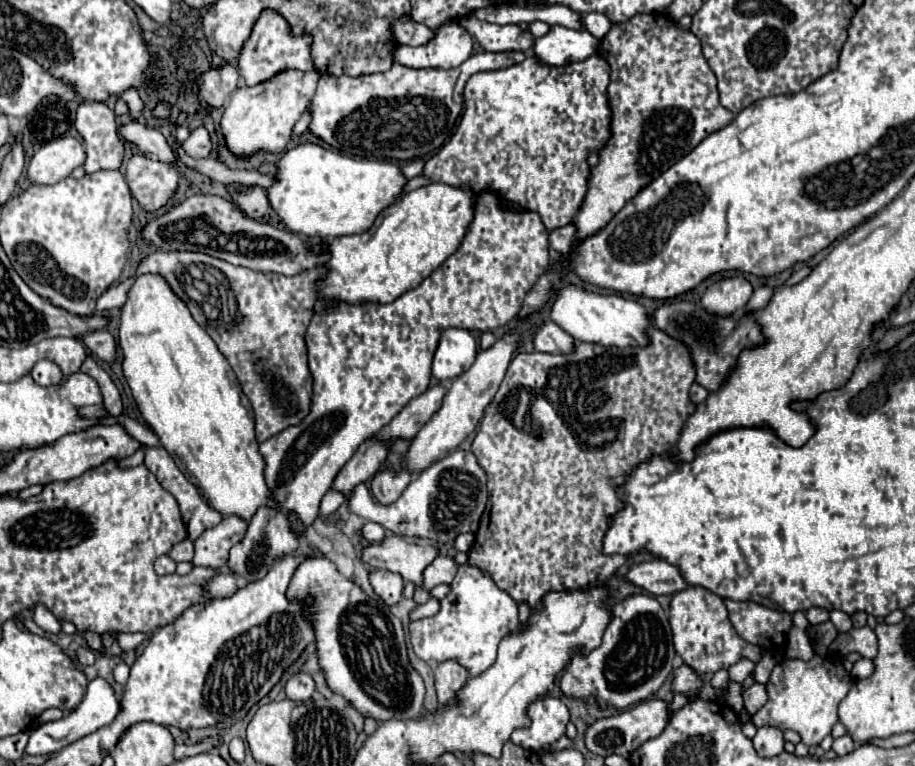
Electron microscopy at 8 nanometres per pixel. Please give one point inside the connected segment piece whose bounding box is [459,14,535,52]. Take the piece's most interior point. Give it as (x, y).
(494, 38)

